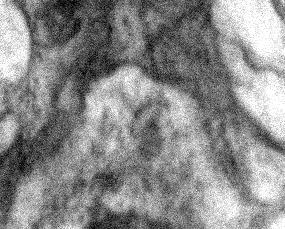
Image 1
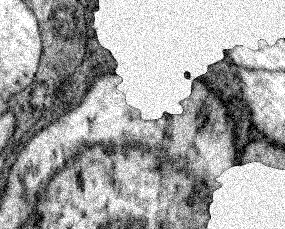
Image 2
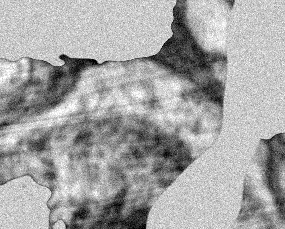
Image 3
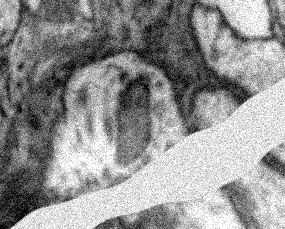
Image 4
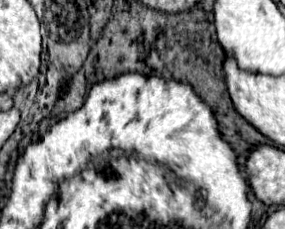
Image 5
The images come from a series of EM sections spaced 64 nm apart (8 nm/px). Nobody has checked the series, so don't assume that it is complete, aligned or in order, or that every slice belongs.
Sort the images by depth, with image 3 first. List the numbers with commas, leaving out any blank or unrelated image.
3, 2, 5, 1, 4

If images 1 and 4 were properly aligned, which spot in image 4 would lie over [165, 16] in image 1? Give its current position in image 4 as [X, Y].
[157, 6]

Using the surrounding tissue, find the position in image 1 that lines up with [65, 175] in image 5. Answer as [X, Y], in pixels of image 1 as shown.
[65, 180]

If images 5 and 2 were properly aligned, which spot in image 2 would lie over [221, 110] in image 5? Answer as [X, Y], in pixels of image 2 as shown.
[224, 103]

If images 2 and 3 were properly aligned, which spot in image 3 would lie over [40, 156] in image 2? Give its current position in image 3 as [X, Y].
[5, 143]

